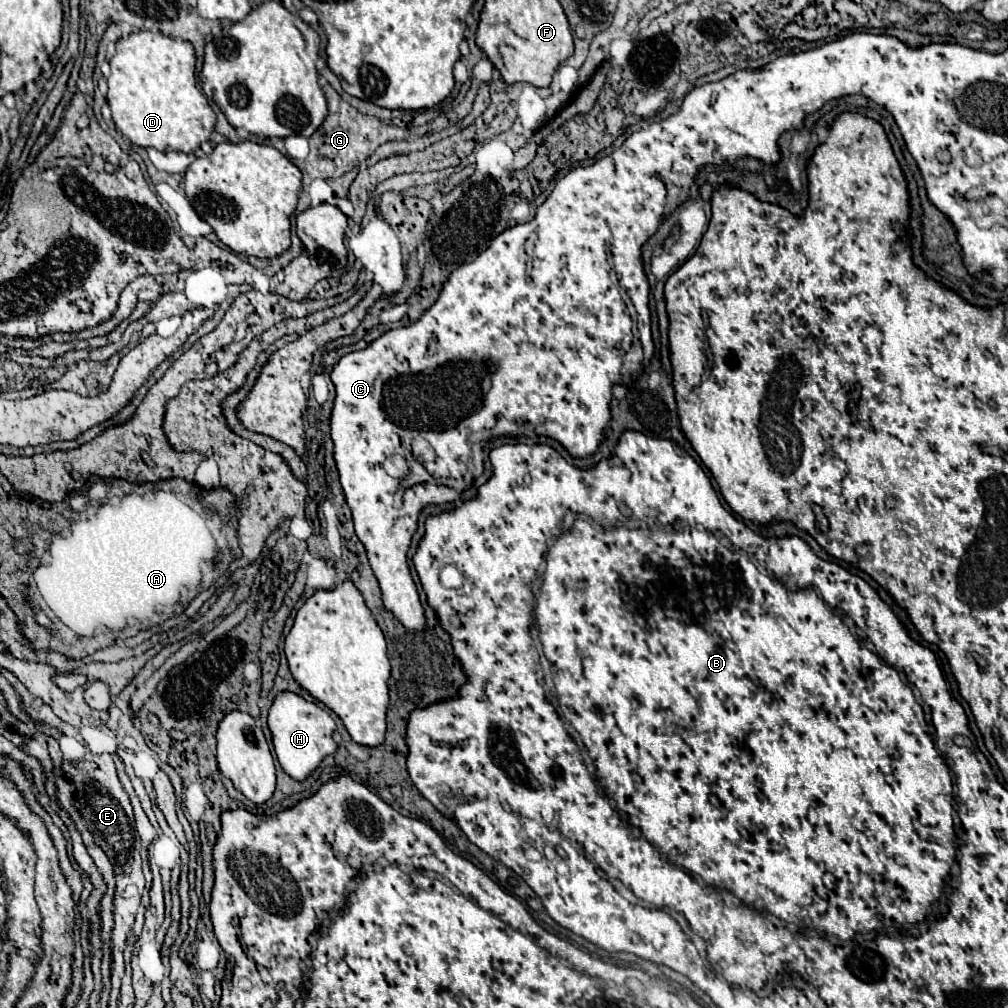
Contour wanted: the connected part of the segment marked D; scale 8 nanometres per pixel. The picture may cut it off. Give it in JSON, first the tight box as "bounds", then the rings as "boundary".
{"bounds":[108,31,216,153],"boundary":[[[140,31],[132,33],[126,39],[118,39],[116,55],[110,59],[110,77],[108,77],[108,105],[112,109],[112,119],[116,129],[122,131],[134,145],[140,147],[154,147],[158,151],[182,151],[182,153],[196,153],[204,141],[210,139],[216,113],[208,105],[204,93],[196,87],[194,67],[196,55],[190,41],[184,39],[170,39],[162,33]]]}

